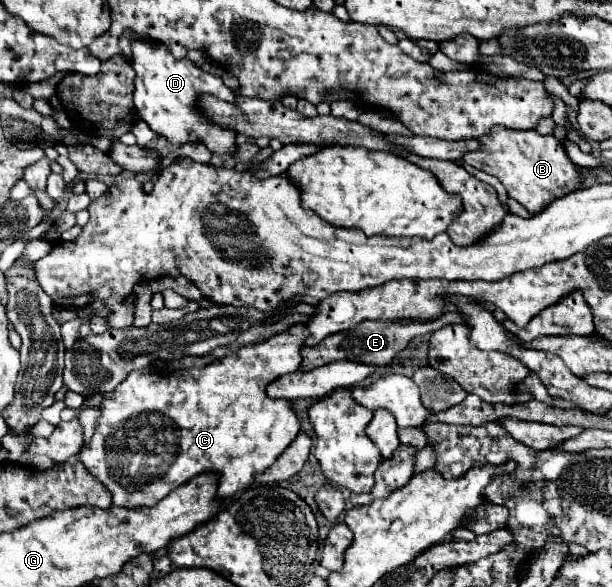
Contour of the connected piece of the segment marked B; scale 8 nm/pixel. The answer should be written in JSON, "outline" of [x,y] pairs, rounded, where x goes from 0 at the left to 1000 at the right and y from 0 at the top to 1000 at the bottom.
{"outline":[[[804,218],[804,228],[784,235],[791,249],[771,262],[761,262],[755,273],[768,283],[810,300],[830,324],[830,330],[850,344],[866,365],[882,361],[892,348],[931,330],[935,324],[948,324],[954,313],[954,300],[948,286],[928,269],[918,242],[908,232],[886,232],[876,221],[830,221],[830,218]]]}

